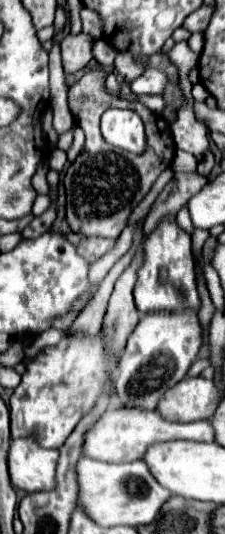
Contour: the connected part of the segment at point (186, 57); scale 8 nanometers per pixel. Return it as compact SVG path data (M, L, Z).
M184 40L184 42L176 42L176 44L174 44L174 48L168 52L168 58L178 66L180 84L186 88L184 92L190 92L192 84L186 80L186 72L198 64L198 54L194 54L194 52L188 48L188 42Z

